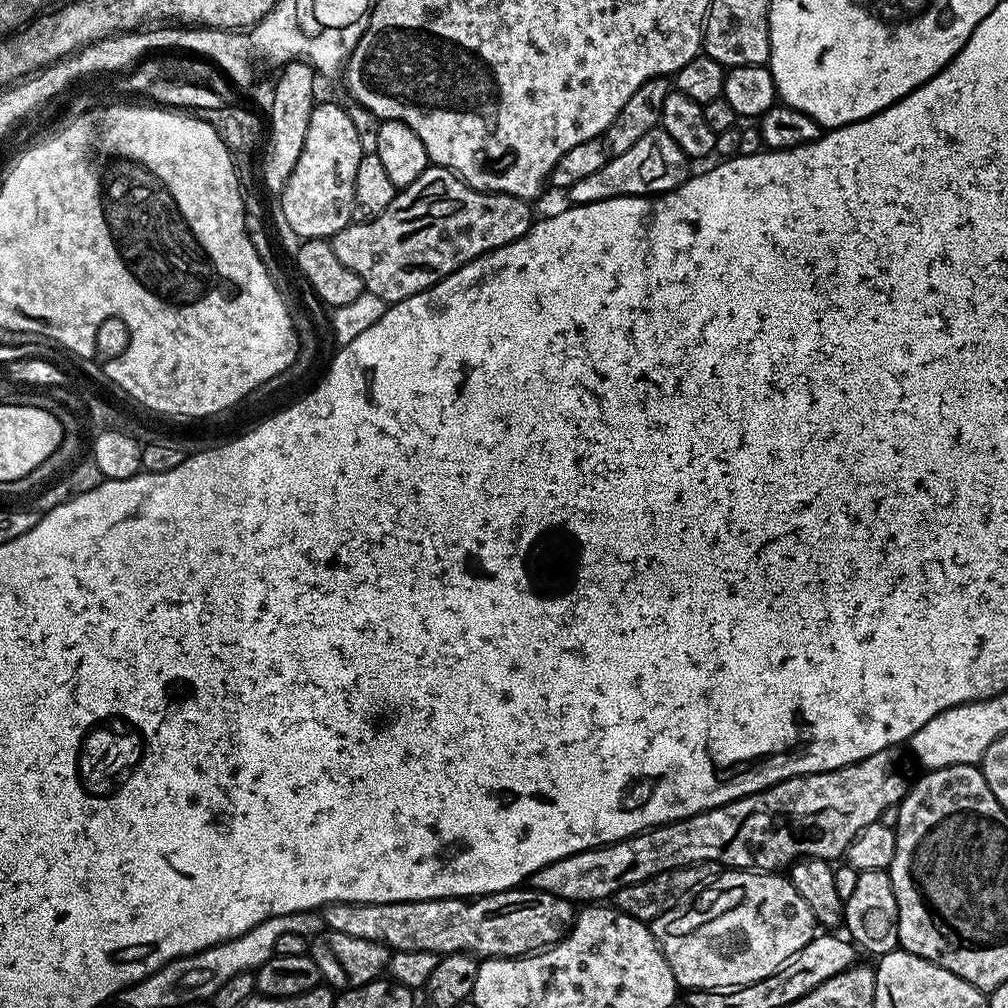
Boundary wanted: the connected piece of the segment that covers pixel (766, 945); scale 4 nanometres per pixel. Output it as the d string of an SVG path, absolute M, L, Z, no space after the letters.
M759 870L721 871L718 879L705 884L690 902L651 921L652 935L681 989L731 990L753 984L774 974L811 942L814 921L810 906L802 902L791 879L780 876Z

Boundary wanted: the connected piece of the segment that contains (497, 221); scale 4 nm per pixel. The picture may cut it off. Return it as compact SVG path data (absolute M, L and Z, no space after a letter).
M429 166L420 177L410 182L410 186L397 191L394 202L390 202L382 214L347 224L330 238L330 243L338 259L362 278L367 291L378 294L378 298L386 302L399 302L433 288L439 280L484 253L522 238L534 223L534 215L528 208L531 207L527 200L508 196L505 192L479 192L448 168Z

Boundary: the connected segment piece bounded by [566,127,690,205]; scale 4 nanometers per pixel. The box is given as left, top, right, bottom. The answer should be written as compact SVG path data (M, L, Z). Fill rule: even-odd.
M663 128L650 130L626 154L612 156L595 174L574 182L574 186L566 189L566 196L569 196L573 205L593 204L609 200L615 196L658 196L665 192L672 192L680 187L685 180L689 179L690 161L688 155L666 134Z

